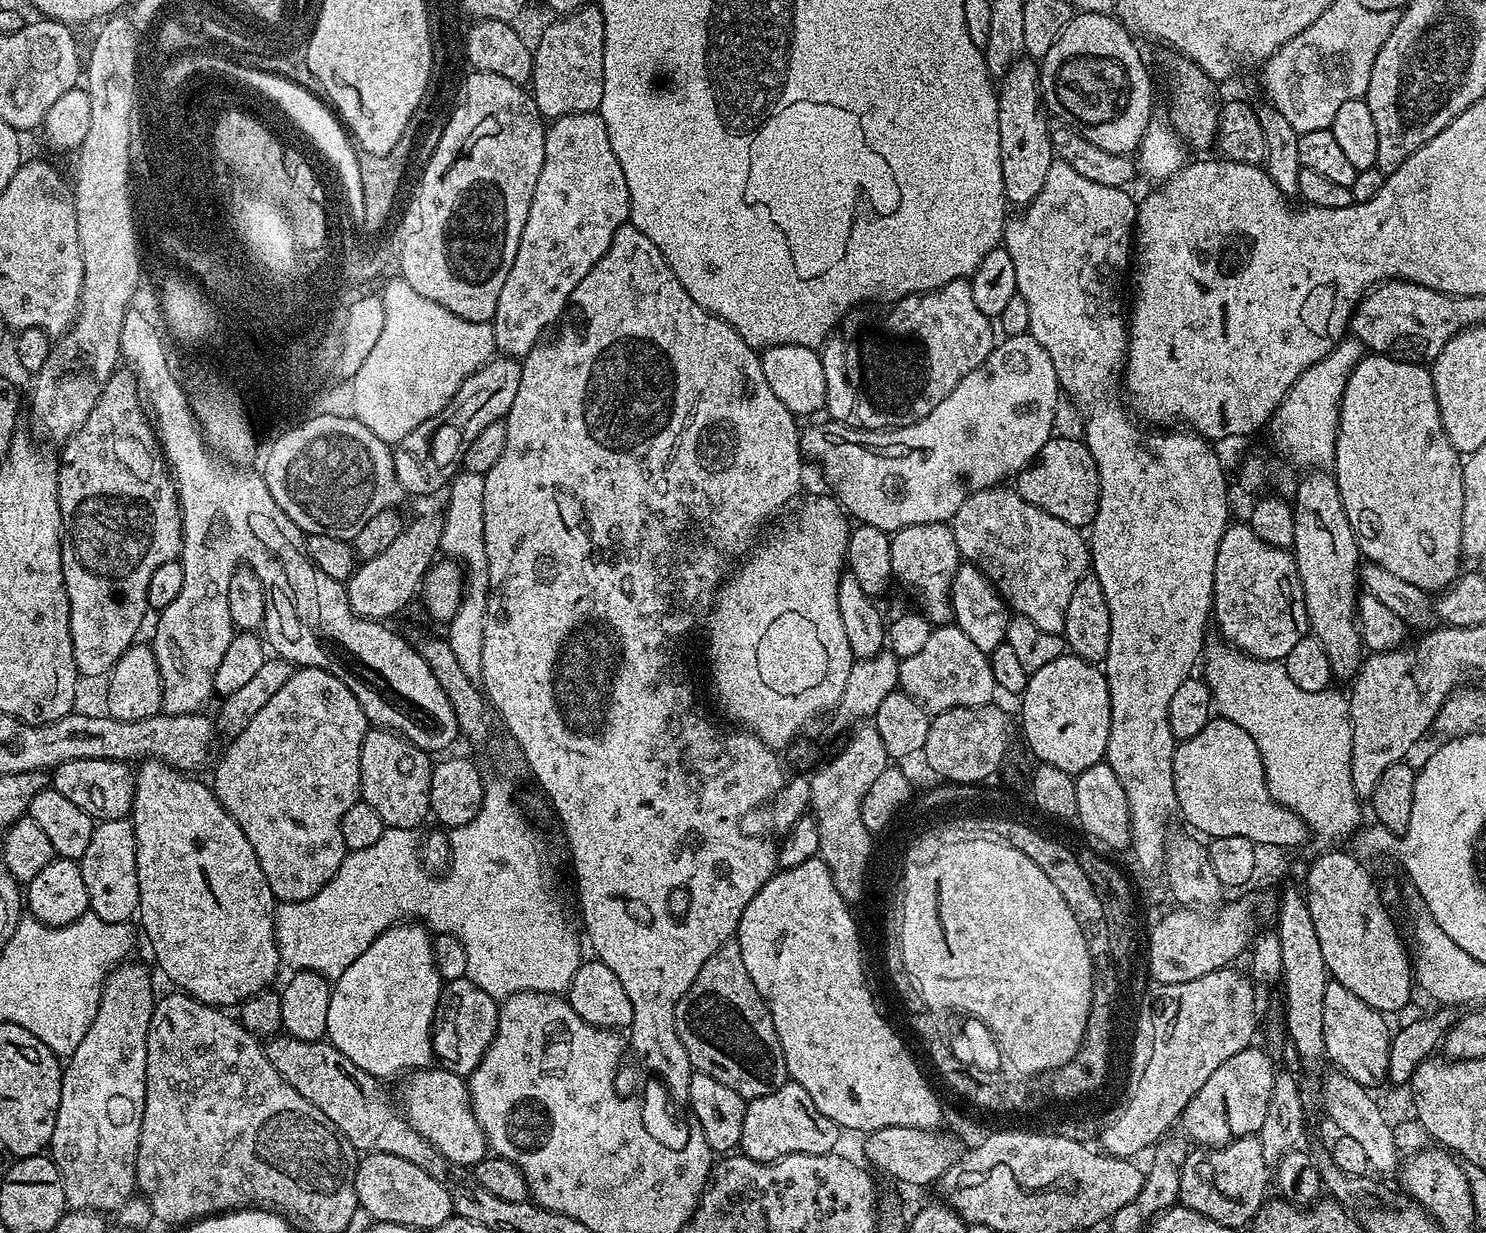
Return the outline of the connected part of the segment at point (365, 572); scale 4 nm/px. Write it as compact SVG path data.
M424 514L410 520L393 545L374 558L363 561L346 582L347 598L355 613L369 620L388 620L423 587L424 576L440 549L443 515Z

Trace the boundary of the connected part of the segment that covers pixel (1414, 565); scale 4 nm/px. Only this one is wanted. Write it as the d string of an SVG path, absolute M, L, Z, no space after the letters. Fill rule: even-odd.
M1365 354L1354 366L1350 378L1346 382L1346 390L1342 394L1340 403L1340 425L1336 431L1336 458L1334 461L1334 475L1338 482L1338 494L1342 498L1342 506L1346 510L1346 518L1350 518L1350 530L1354 530L1356 545L1360 548L1360 555L1365 561L1377 564L1390 570L1403 581L1418 586L1429 594L1439 594L1448 585L1456 581L1461 575L1460 560L1462 553L1462 506L1464 505L1464 466L1461 453L1446 438L1446 430L1442 426L1442 418L1438 410L1438 398L1434 394L1432 373L1423 363L1411 360L1398 360L1394 356L1379 354Z

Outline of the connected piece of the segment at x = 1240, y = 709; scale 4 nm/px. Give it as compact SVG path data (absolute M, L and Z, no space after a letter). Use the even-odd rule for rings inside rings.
M1227 642L1209 643L1202 653L1202 679L1212 691L1212 703L1221 717L1242 726L1254 738L1265 767L1266 786L1283 807L1305 821L1313 833L1328 840L1351 837L1361 827L1361 801L1354 794L1350 778L1350 750L1352 749L1352 720L1348 717L1348 696L1325 690L1301 690L1286 674L1279 660L1259 660L1239 652Z

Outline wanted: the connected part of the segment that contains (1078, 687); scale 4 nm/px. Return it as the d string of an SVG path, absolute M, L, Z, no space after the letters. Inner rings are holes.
M1071 654L1054 658L1054 662L1029 675L1028 685L1019 704L1020 716L1024 719L1024 740L1028 743L1029 750L1037 756L1035 759L1039 763L1058 766L1058 770L1079 774L1090 770L1090 766L1101 763L1107 757L1110 738L1110 690L1108 679L1097 665Z

